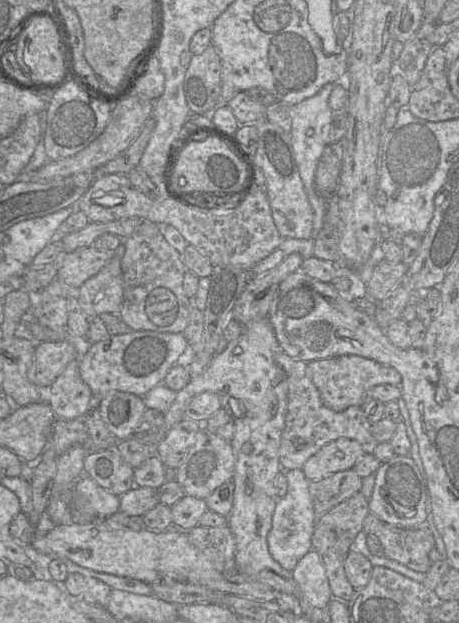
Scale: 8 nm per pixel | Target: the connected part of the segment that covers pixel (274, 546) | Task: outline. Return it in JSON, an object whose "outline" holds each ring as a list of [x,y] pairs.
{"outline":[[[302,469],[284,472],[287,478],[287,492],[279,498],[272,518],[272,527],[267,535],[267,544],[272,558],[285,570],[292,572],[298,561],[312,549],[312,535],[317,522],[309,494],[309,481]]]}

